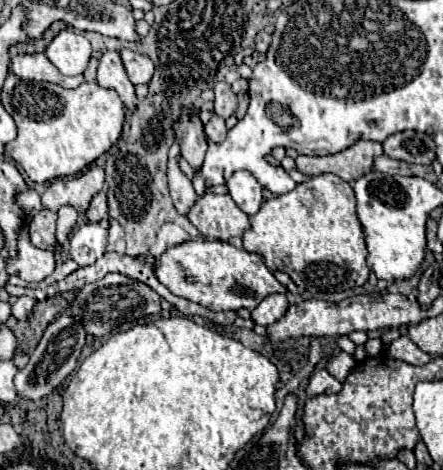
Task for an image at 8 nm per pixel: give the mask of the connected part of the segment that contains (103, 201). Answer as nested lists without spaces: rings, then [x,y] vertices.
[[[99,192],[93,196],[91,206],[87,210],[87,218],[89,218],[89,222],[101,222],[103,218],[107,218],[107,196],[105,196],[105,192]]]

